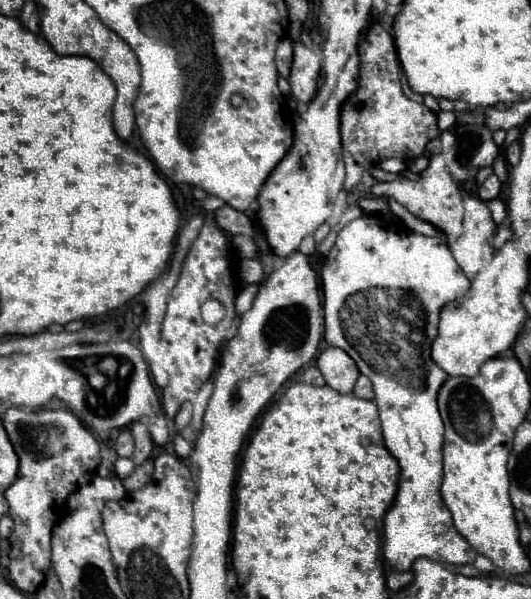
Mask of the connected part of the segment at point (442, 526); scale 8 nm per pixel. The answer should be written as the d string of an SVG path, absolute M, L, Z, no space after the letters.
M359 216L355 220L351 220L349 224L345 224L339 234L337 234L337 242L335 246L331 248L331 252L327 254L325 262L323 262L323 268L321 268L321 286L323 286L323 314L325 314L325 342L329 346L335 346L335 348L341 348L345 352L349 352L349 356L353 356L357 368L361 370L361 374L365 374L371 382L373 382L373 390L375 390L375 404L379 406L379 416L381 416L381 424L383 424L383 442L385 442L385 448L389 450L389 454L397 460L399 464L399 484L397 484L397 494L395 494L395 500L391 504L391 508L387 510L385 518L383 518L383 558L385 562L393 568L393 570L409 570L413 560L421 558L421 556L427 556L435 562L441 562L441 564L471 564L477 556L477 552L469 546L469 542L455 530L453 526L453 520L451 520L451 512L445 508L441 496L439 496L439 486L441 486L441 476L443 476L443 464L441 464L441 444L443 444L443 422L441 422L441 416L439 416L439 410L437 410L437 392L443 384L443 380L447 378L447 374L435 364L431 362L429 358L429 348L431 348L431 342L437 334L437 322L439 322L439 310L443 304L451 302L451 300L457 300L461 298L467 290L469 290L469 280L467 276L459 270L455 258L451 256L449 248L447 248L447 242L443 236L421 236L421 234L415 234L415 232L403 232L403 230L397 230L397 232L389 232L385 228L381 228L379 224L371 222L371 216Z

